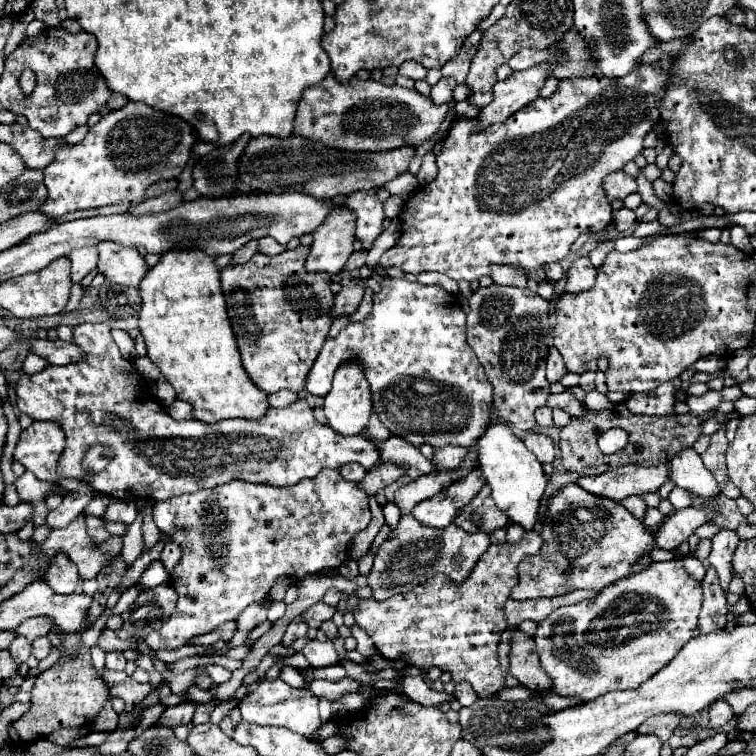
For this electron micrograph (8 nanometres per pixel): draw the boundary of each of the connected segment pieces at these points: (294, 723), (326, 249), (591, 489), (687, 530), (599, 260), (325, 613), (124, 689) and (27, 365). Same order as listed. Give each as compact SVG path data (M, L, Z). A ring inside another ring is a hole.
M274 679L274 681L264 681L260 683L248 697L240 703L240 713L246 723L254 725L274 725L274 727L286 727L294 733L308 735L312 729L318 729L318 697L308 691L308 689L294 689L288 683Z
M332 213L320 229L316 229L314 243L306 259L308 273L338 275L354 251L354 223L352 213Z
M662 463L656 467L624 465L602 473L600 477L580 477L578 485L592 495L608 497L616 503L630 495L656 493L670 479L670 465Z
M688 507L682 511L672 513L660 529L654 533L654 541L660 549L672 551L676 549L682 541L686 541L700 525L712 521L718 515L718 507Z
M614 241L600 243L600 245L590 253L590 261L592 261L592 265L594 265L596 269L600 269L602 263L604 263L604 259L606 259L606 255L608 255L610 251L614 251Z
M320 601L320 603L312 605L308 611L304 611L304 613L302 613L302 617L308 621L308 625L310 625L310 627L318 629L324 621L330 621L334 613L336 613L336 607L330 607L330 605L326 605L326 603L322 603L322 601Z
M130 679L128 683L120 683L120 685L112 685L110 687L110 693L112 693L112 697L122 697L122 699L126 699L126 713L130 711L134 711L148 695L150 695L150 691L152 691L152 687L150 687L150 683L146 685L142 685L142 683L138 683L138 681L134 681L134 679Z
M30 353L28 357L26 357L26 361L24 361L24 373L40 373L40 371L44 371L44 367L48 367L50 363L46 361L46 359L42 359L42 357L36 357L34 353Z

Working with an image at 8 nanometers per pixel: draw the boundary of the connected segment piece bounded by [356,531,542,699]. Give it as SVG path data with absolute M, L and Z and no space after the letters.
M538 531L524 533L518 543L490 545L464 585L452 585L438 573L406 595L396 595L388 601L360 599L356 621L388 661L400 661L418 669L438 667L450 673L454 683L468 681L478 697L492 699L506 687L498 663L498 643L508 629L504 605L518 583L518 563L538 553L540 547L542 537Z

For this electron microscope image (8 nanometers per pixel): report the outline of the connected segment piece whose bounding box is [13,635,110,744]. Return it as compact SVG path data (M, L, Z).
M80 635L76 637L60 637L62 645L66 647L64 655L78 653L76 659L70 659L66 663L56 663L44 673L36 677L36 685L32 689L32 713L26 713L13 725L22 744L28 744L48 737L52 731L62 727L82 727L92 723L92 719L98 715L104 701L110 697L108 687L104 681L96 675L92 663L90 663L90 651L80 651Z

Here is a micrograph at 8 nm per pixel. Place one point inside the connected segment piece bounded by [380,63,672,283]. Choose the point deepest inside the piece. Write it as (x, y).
(519, 193)

